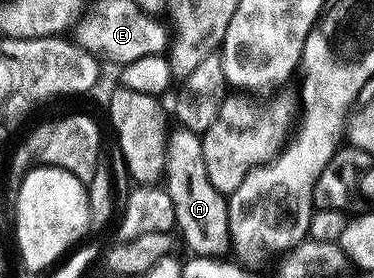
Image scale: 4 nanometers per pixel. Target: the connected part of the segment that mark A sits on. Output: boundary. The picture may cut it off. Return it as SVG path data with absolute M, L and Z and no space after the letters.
M179 129L176 132L176 135L174 132L170 136L167 144L165 172L165 186L175 210L175 227L182 244L184 241L191 253L204 259L223 259L231 251L228 196L213 189L213 181L209 181L202 138L194 131Z

